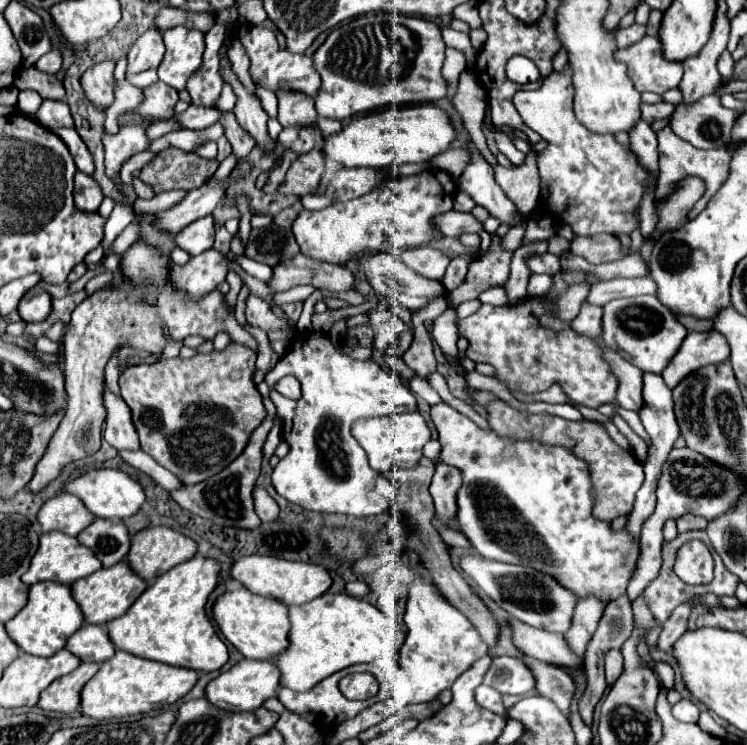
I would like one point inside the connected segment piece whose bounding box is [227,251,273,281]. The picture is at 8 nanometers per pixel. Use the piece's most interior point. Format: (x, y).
(263, 272)

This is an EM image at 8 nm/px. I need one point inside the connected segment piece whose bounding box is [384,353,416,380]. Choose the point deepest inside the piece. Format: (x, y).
(396, 363)

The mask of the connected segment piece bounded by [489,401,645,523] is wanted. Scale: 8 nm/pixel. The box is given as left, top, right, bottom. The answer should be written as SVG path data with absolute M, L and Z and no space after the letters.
M503 401L489 405L489 425L499 437L509 439L521 439L521 441L539 441L543 445L559 445L573 451L575 457L583 459L589 467L591 475L591 493L595 499L593 505L593 517L601 521L613 521L621 515L627 515L633 507L633 497L637 489L643 483L643 467L635 459L635 455L627 449L621 449L615 445L615 441L609 437L603 423L597 421L565 421L561 417L553 415L529 415L519 413L513 407L509 407Z

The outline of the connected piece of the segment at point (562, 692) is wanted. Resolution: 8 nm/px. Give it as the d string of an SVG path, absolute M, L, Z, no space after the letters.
M523 655L523 659L527 659L529 667L533 667L533 675L537 677L537 693L551 699L565 715L569 715L569 703L575 695L575 683L571 677L559 667L553 667L539 659L531 659L527 655Z

